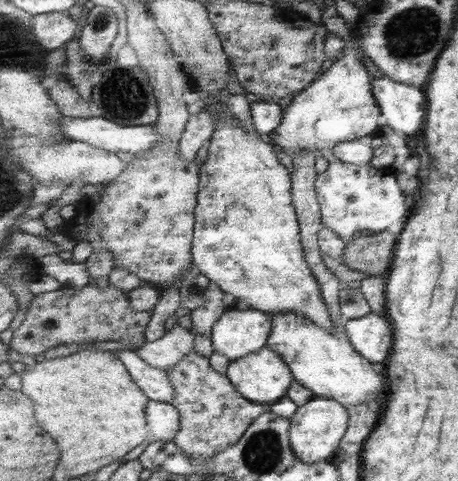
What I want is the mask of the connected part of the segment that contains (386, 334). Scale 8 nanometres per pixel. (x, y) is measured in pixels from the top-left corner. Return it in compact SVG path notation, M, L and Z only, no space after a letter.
M370 313L347 320L346 339L372 363L382 363L391 354L395 341L393 327L385 314Z

